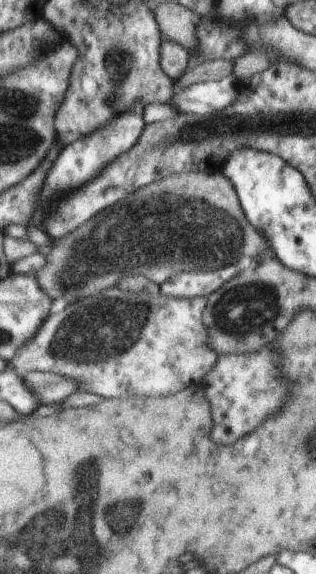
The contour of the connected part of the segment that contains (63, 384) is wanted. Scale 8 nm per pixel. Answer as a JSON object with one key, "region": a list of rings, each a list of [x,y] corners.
{"region":[[[31,371],[24,377],[28,389],[40,397],[40,403],[50,405],[80,391],[80,383],[76,379],[64,377],[56,372]]]}

